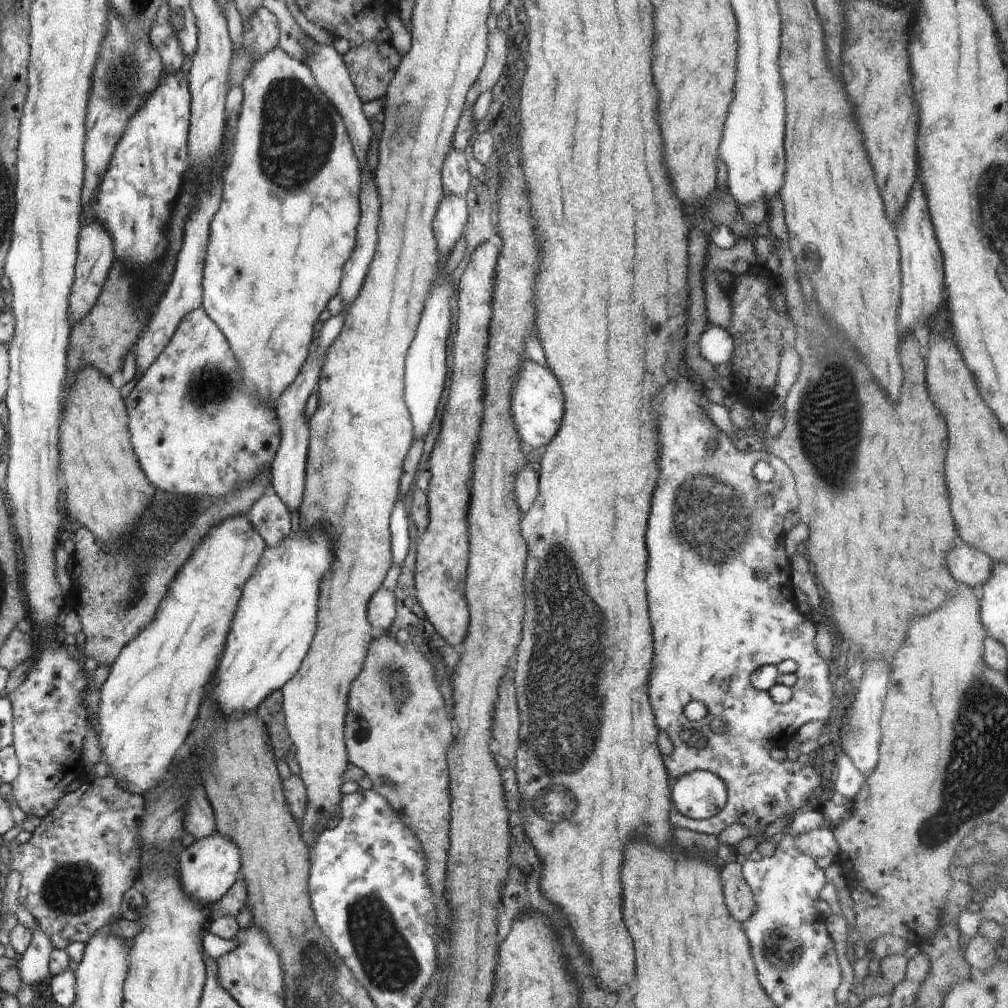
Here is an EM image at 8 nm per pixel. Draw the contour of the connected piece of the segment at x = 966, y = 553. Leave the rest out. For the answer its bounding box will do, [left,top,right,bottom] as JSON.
[946,544,994,588]

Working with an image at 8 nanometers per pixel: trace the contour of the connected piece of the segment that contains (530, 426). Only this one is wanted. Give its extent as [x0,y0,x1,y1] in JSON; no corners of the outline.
[511,362,564,449]

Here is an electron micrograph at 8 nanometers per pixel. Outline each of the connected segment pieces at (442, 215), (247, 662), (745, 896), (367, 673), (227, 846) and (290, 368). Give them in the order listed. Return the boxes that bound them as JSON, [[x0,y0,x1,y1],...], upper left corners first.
[[433,195,468,257],[211,531,333,715],[720,861,755,924],[344,633,455,922],[176,832,241,905],[202,45,363,410]]

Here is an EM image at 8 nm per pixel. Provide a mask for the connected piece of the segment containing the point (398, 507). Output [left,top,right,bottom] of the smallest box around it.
[390,496,409,566]

